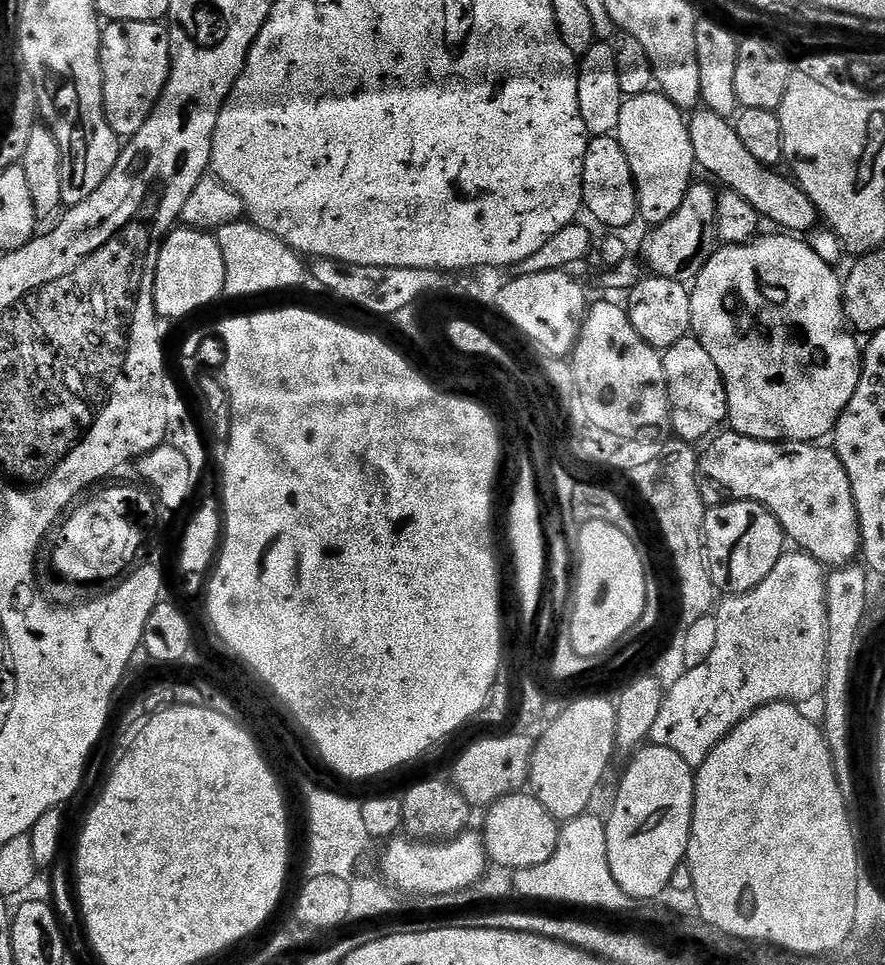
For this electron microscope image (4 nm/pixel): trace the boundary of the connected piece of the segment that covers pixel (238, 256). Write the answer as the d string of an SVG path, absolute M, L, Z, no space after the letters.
M239 220L224 224L215 229L214 235L225 259L225 297L260 296L263 292L284 292L287 288L317 287L316 279L312 277L309 265L300 253L251 221Z

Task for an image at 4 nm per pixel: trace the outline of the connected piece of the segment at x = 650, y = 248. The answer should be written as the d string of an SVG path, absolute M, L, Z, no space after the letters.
M699 182L689 184L682 206L678 206L678 210L674 210L674 214L670 214L666 222L655 225L649 231L652 233L641 242L639 255L651 275L670 278L679 284L691 285L696 275L702 270L702 266L706 266L706 262L716 253L718 192L717 189L711 188L713 187L711 183L708 184L699 184Z

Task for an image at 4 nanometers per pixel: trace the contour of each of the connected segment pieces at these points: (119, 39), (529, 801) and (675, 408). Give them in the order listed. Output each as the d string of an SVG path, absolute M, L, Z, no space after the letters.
M113 20L105 23L100 34L100 65L108 125L116 136L131 138L142 130L146 118L164 93L164 83L168 81L172 51L167 27L154 20Z
M518 791L504 796L487 809L482 835L489 861L509 870L542 866L555 854L561 825L535 795Z
M691 334L674 342L674 346L663 349L662 355L672 432L681 440L707 441L721 427L719 424L723 425L728 419L726 386L722 382L722 374L718 374L718 366L714 366L714 358L710 358L710 353L702 347L702 342L698 342Z

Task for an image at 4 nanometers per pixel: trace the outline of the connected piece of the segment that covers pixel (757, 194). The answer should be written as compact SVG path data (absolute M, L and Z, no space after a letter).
M696 110L688 120L690 142L694 146L694 158L697 165L705 168L713 181L721 180L729 192L737 192L757 211L765 221L777 224L777 229L788 234L805 234L818 224L818 213L814 202L800 189L795 180L783 171L758 162L746 151L742 138L738 138L736 125L731 119L719 116L707 110Z

